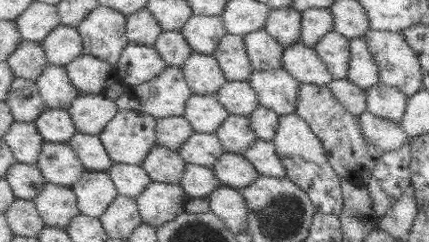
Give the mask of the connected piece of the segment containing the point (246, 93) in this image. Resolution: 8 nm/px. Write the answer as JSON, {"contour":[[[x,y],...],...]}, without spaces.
{"contour":[[[227,81],[216,96],[234,115],[249,117],[261,105],[257,91],[249,81]]]}

